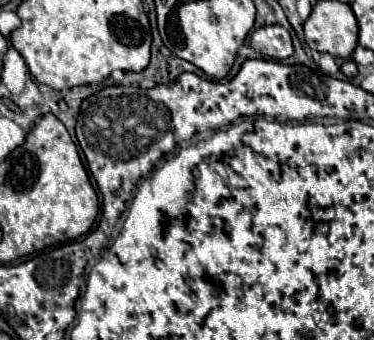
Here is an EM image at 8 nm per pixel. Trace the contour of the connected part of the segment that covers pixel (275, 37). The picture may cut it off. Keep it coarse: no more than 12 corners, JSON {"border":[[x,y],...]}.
{"border":[[261,26],[249,46],[263,56],[283,60],[293,54],[289,32]]}

